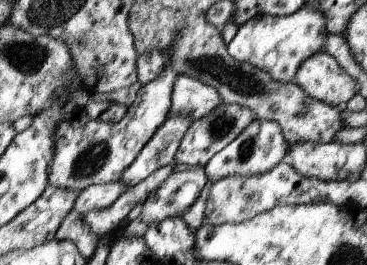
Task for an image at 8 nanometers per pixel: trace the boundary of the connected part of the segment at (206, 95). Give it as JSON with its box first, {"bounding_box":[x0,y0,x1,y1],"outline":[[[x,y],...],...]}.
{"bounding_box":[170,74,221,124],"outline":[[[182,74],[173,86],[172,104],[170,117],[176,113],[190,114],[192,124],[220,105],[221,99],[213,87]]]}

